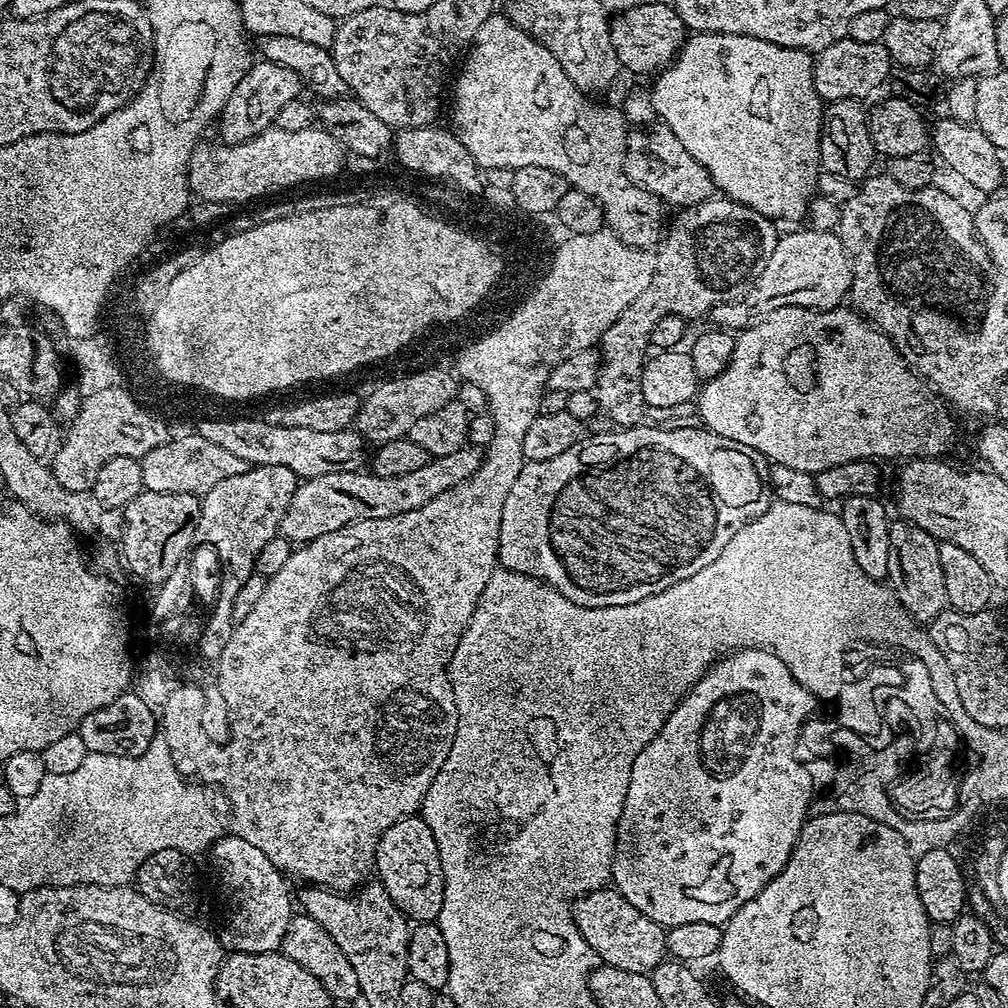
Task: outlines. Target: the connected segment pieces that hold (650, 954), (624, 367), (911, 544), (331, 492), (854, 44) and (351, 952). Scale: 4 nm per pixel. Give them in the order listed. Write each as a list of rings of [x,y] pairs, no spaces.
[[[615,887],[596,888],[593,892],[575,897],[572,921],[578,926],[584,941],[594,950],[601,965],[630,970],[630,974],[650,974],[668,956],[668,934],[664,925],[654,922],[654,918],[646,918],[642,910],[630,906],[630,902],[626,902]]]
[[[711,198],[702,204],[697,204],[696,207],[689,207],[687,210],[681,211],[680,217],[676,221],[671,221],[670,227],[667,229],[666,237],[664,238],[662,245],[659,247],[658,255],[656,256],[656,276],[650,282],[650,286],[646,286],[646,290],[637,298],[635,302],[631,304],[622,315],[610,326],[610,330],[606,332],[603,340],[600,341],[598,348],[602,353],[602,367],[599,369],[599,383],[595,389],[595,396],[599,404],[599,411],[605,416],[608,415],[617,425],[617,429],[623,430],[626,428],[634,428],[645,423],[644,412],[646,413],[646,405],[642,396],[642,390],[640,389],[640,370],[644,367],[644,361],[646,359],[646,353],[650,348],[650,334],[654,330],[654,326],[658,326],[658,322],[662,322],[662,318],[667,316],[680,316],[682,319],[689,322],[695,322],[699,316],[707,317],[718,306],[726,304],[726,298],[733,296],[735,299],[742,298],[747,295],[749,288],[761,277],[764,267],[761,264],[752,264],[756,260],[746,260],[744,254],[754,254],[754,252],[760,252],[760,254],[774,254],[776,249],[776,242],[778,239],[778,231],[776,232],[777,225],[768,217],[763,216],[761,212],[754,211],[753,208],[747,208],[745,204],[737,204],[736,201],[727,198]]]
[[[903,518],[893,519],[888,529],[890,566],[887,583],[896,593],[900,605],[912,615],[912,619],[927,626],[949,607],[946,582],[942,579],[942,558],[938,558],[940,544],[929,532],[922,530],[917,524],[909,524]]]
[[[465,446],[454,450],[454,454],[431,457],[426,466],[398,478],[382,478],[372,475],[371,471],[361,470],[322,474],[318,478],[304,480],[297,483],[290,506],[286,506],[286,514],[282,514],[279,535],[299,546],[309,544],[314,538],[322,538],[322,534],[342,530],[359,520],[410,514],[410,510],[418,510],[426,506],[426,502],[434,502],[438,494],[446,494],[446,490],[466,482],[480,468],[481,459],[479,447]]]
[[[845,38],[834,42],[815,57],[812,81],[821,101],[864,102],[867,96],[874,95],[883,84],[885,87],[889,83],[893,67],[890,54],[884,49],[883,43],[871,44]]]
[[[368,882],[351,894],[332,892],[328,888],[319,886],[304,886],[301,889],[298,904],[299,907],[300,904],[304,907],[301,908],[303,915],[314,918],[314,922],[318,922],[318,926],[322,926],[322,930],[326,930],[326,934],[330,934],[334,942],[338,942],[338,950],[342,950],[350,966],[354,966],[354,974],[358,974],[360,1000],[390,1000],[396,997],[408,976],[406,946],[410,924],[406,917],[396,909],[384,887],[378,882]]]

